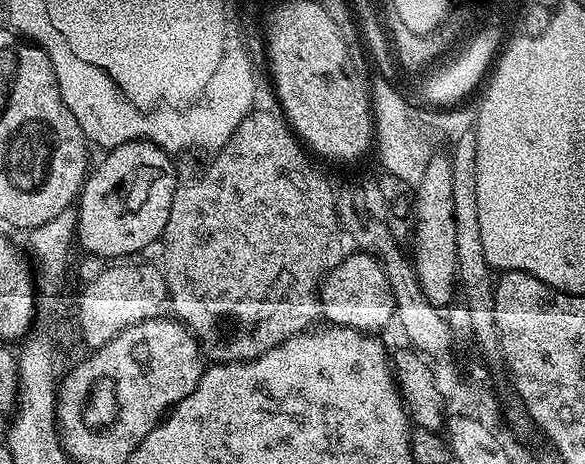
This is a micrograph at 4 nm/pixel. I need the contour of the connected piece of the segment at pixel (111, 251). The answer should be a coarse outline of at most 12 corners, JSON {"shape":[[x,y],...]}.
{"shape":[[153,141],[103,154],[76,238],[128,259],[161,240],[178,180]]}

